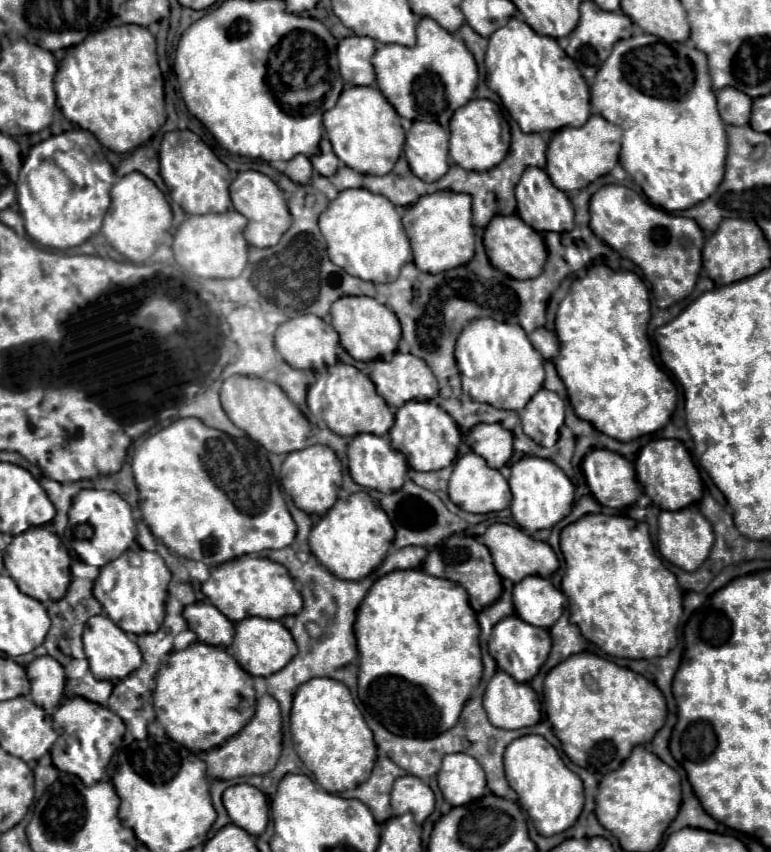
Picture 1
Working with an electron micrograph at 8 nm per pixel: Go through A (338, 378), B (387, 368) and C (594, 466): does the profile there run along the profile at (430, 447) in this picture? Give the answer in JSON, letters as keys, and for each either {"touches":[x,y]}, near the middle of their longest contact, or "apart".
{"A":{"touches":[393,422]},"B":{"touches":[414,399]},"C":"apart"}

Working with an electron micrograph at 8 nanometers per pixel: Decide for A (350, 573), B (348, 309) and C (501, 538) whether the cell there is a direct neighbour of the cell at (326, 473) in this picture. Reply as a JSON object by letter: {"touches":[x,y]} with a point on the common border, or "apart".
{"A":{"touches":[330,508]},"B":"apart","C":"apart"}

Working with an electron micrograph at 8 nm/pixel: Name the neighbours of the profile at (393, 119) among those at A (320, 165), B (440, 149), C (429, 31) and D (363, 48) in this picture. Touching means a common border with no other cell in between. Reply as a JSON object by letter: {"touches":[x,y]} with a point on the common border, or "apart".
{"A":{"touches":[332,149]},"B":{"touches":[404,142]},"C":{"touches":[389,102]},"D":{"touches":[360,85]}}

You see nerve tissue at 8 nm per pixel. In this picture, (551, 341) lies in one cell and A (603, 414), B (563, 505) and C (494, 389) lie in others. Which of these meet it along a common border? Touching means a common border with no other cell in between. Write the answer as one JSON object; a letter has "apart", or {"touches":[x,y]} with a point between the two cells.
{"A":{"touches":[558,342]},"B":"apart","C":{"touches":[534,348]}}

